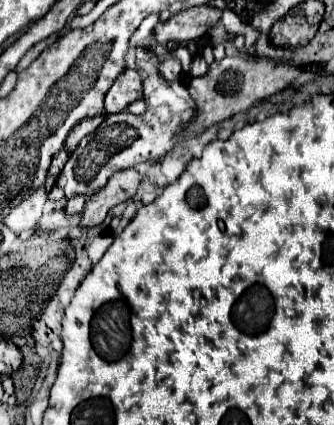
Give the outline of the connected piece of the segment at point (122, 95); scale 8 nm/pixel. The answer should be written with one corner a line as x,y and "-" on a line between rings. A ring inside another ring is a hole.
126,67
124,73
120,73
120,77
116,77
114,85
110,87
108,95
106,95
106,115
108,113
120,113
124,111
132,101
142,99
142,81
140,81
140,73
136,73
134,67

